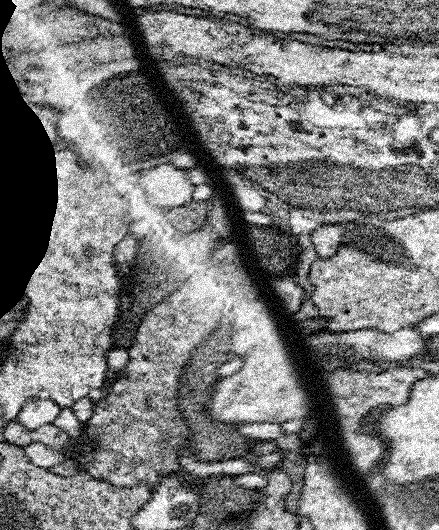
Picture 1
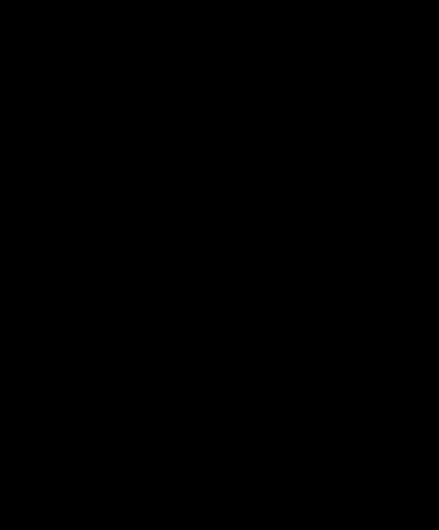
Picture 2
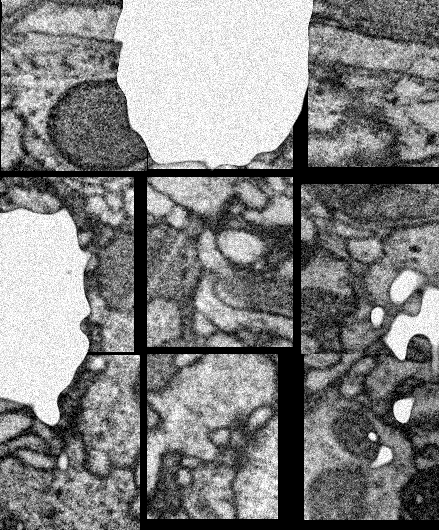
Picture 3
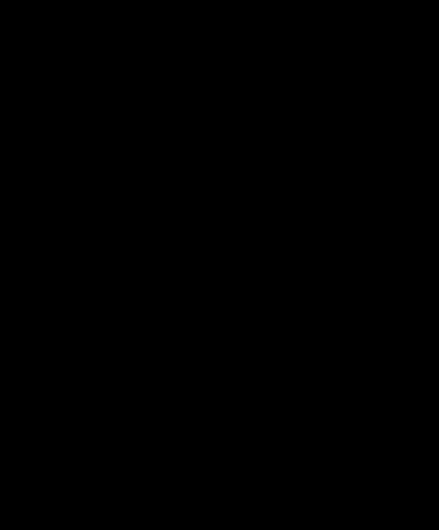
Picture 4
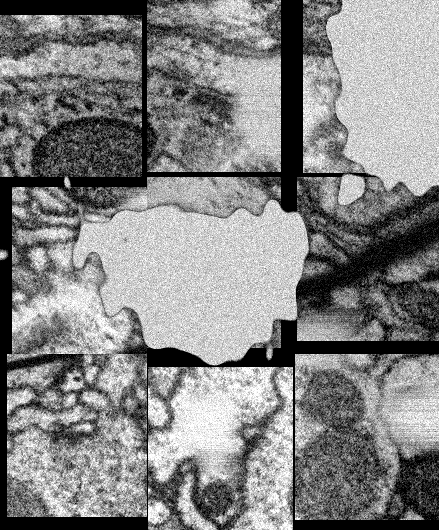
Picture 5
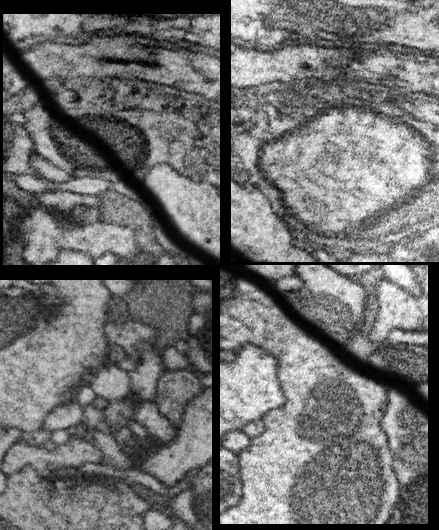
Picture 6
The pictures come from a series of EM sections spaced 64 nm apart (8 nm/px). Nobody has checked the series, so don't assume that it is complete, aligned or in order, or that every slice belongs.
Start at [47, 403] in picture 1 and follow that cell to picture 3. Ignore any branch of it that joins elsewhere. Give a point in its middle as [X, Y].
[3, 429]

